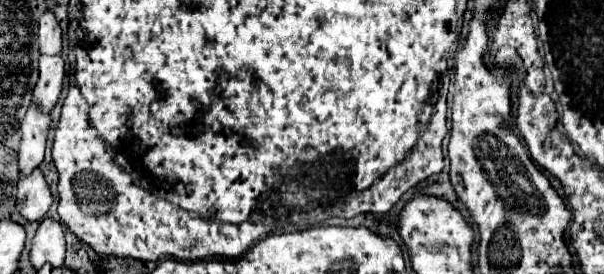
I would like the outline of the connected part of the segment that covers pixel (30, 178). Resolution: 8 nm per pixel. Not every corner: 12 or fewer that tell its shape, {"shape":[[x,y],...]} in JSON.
{"shape":[[37,167],[19,177],[17,211],[41,221],[53,203]]}

